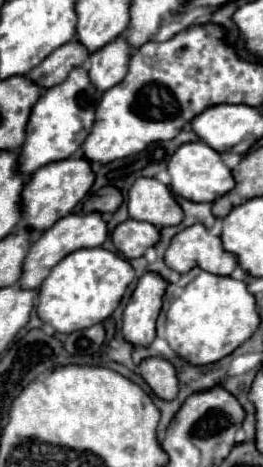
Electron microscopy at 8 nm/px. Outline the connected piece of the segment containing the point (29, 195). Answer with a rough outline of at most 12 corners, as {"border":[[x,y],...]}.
{"border":[[81,155],[43,165],[23,189],[23,215],[43,231],[95,183]]}

